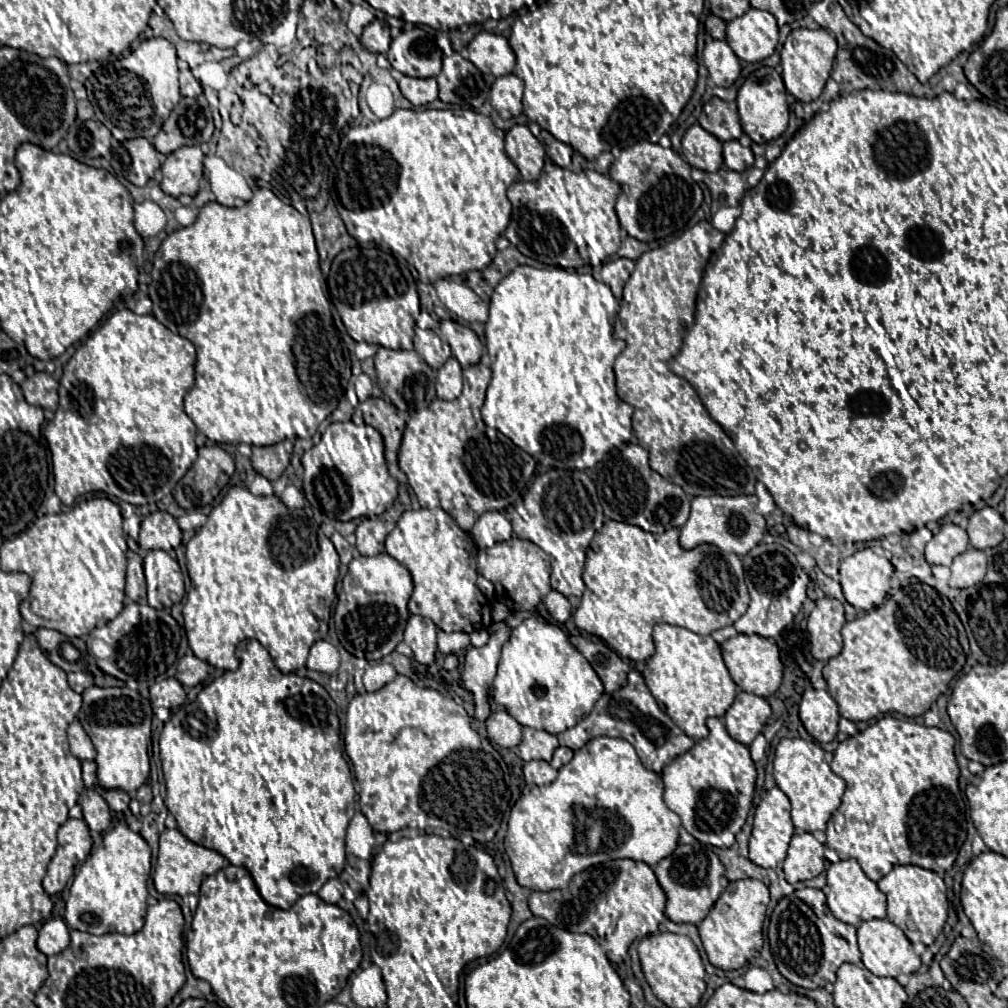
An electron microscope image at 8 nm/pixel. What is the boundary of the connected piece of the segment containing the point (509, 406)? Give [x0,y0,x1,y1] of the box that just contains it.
[481,265,633,469]

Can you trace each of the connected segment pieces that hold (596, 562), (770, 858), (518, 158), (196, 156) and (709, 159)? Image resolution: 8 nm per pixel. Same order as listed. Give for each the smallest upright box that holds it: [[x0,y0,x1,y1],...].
[[573,521,749,661],[749,787,795,869],[505,125,545,181],[161,147,203,197],[681,123,723,173]]

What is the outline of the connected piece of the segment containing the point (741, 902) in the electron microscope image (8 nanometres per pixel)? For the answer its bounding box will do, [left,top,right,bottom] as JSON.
[697,879,769,969]

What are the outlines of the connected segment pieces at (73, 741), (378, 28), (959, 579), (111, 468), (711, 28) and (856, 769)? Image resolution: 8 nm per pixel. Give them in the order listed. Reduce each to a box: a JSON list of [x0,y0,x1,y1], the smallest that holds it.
[[67,719,95,761],[361,19,391,53],[951,547,987,587],[45,309,197,505],[705,15,727,39],[827,717,965,881]]

